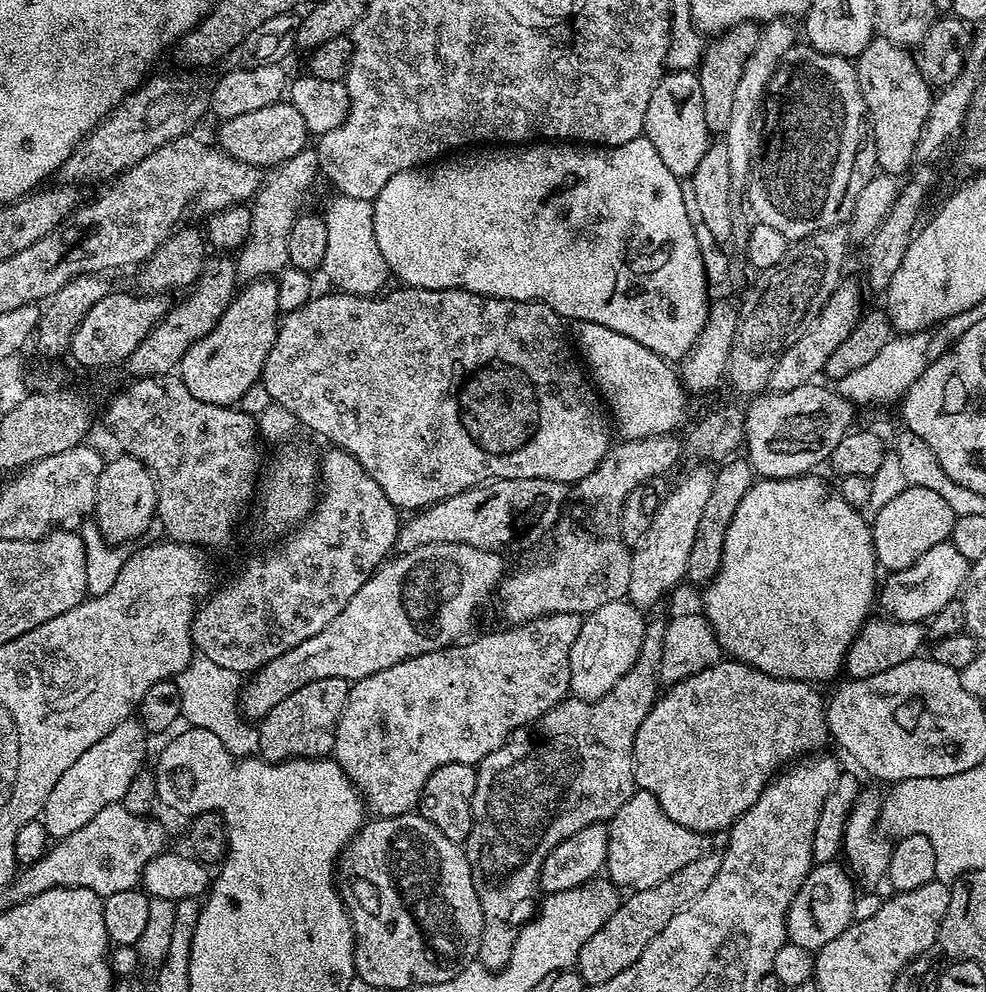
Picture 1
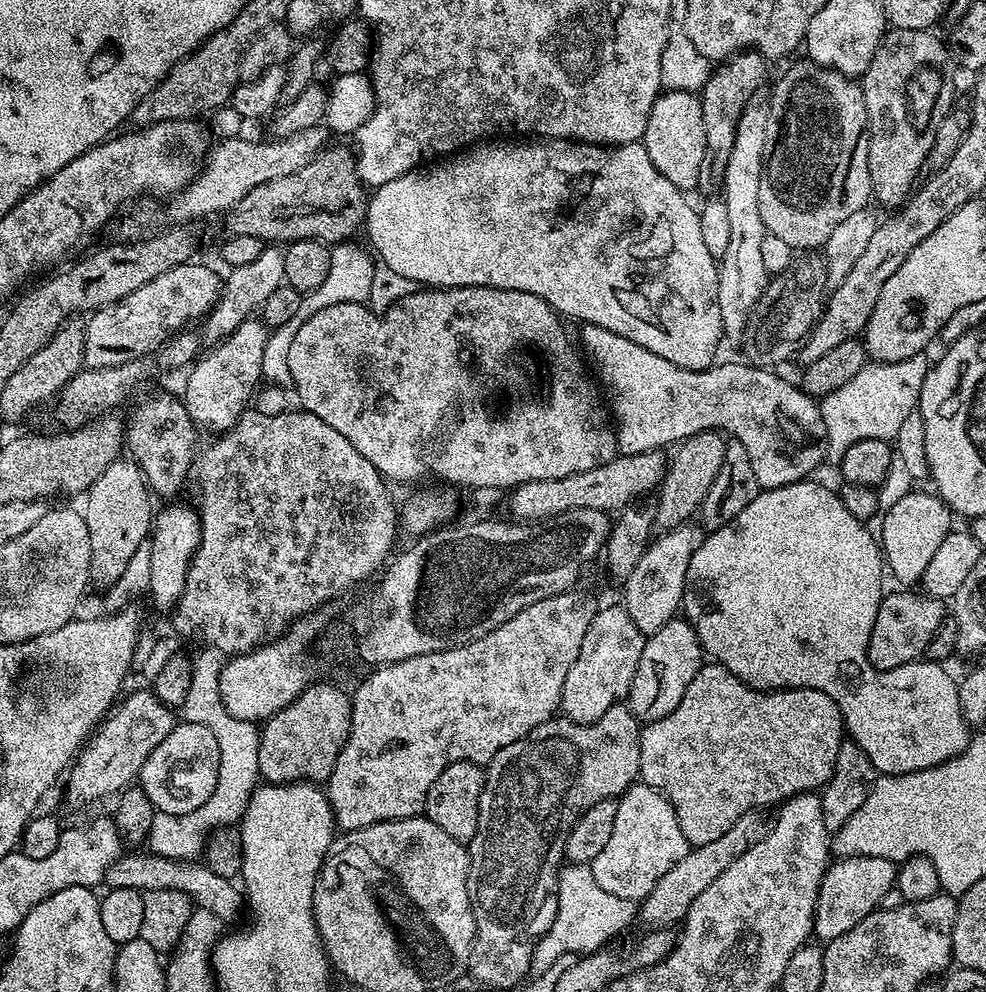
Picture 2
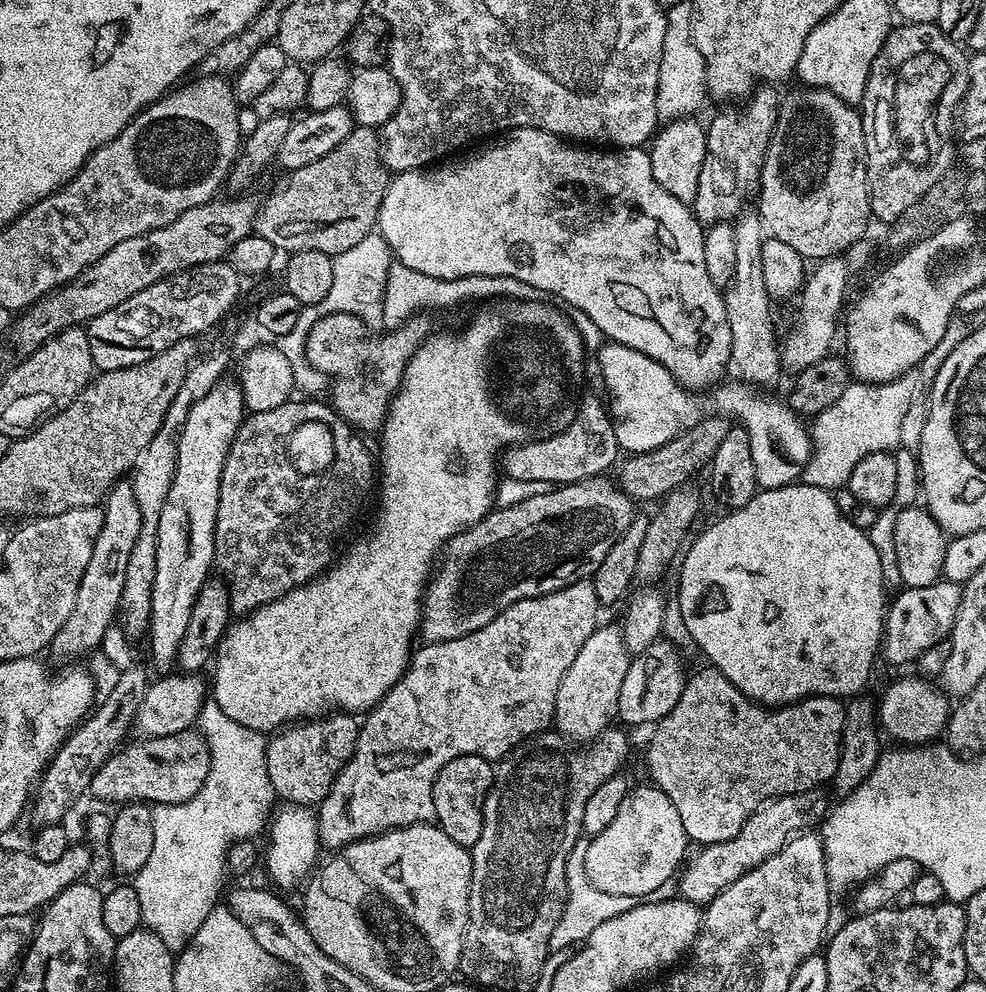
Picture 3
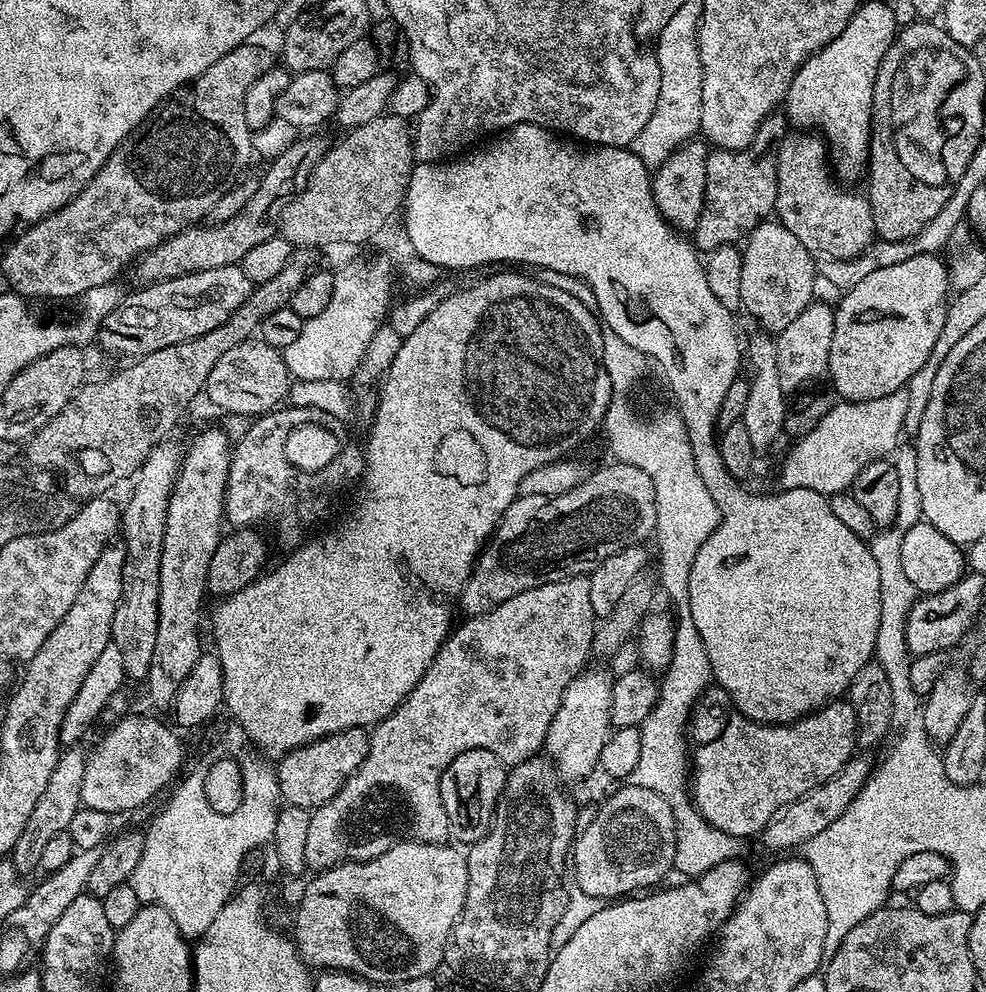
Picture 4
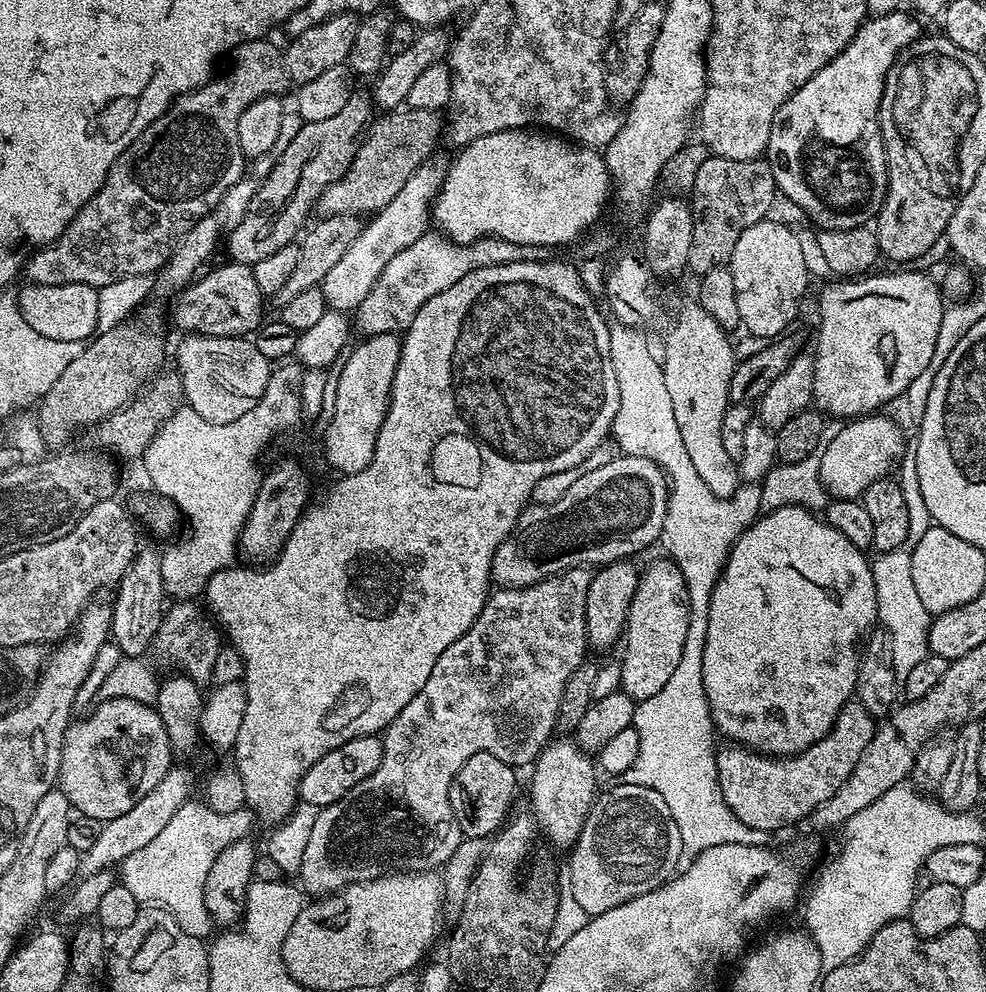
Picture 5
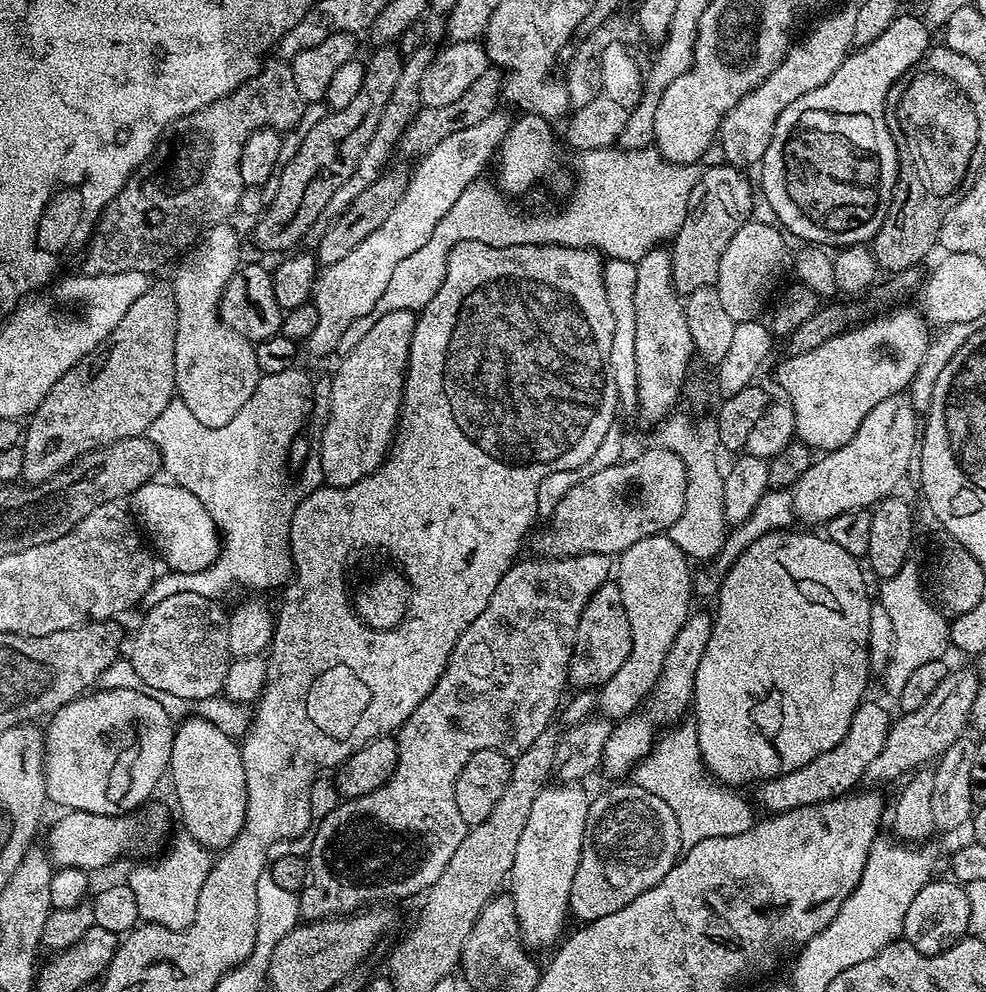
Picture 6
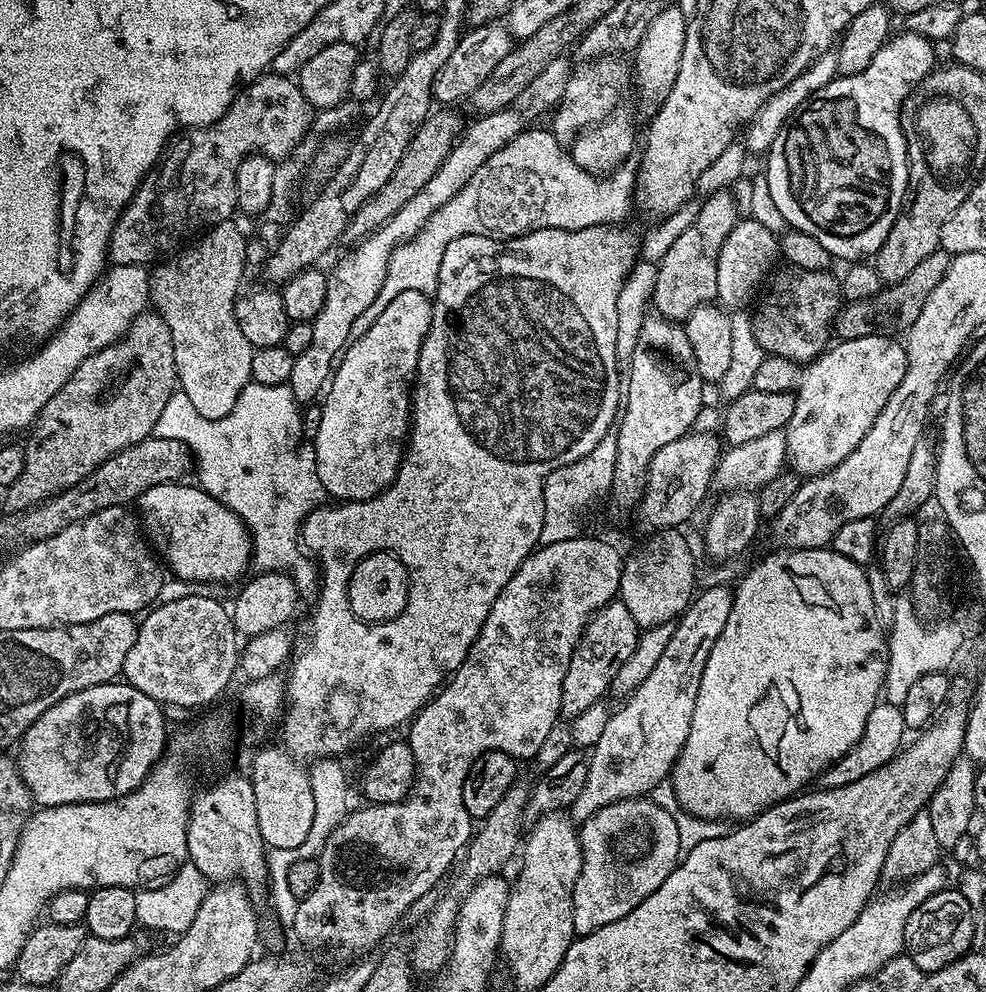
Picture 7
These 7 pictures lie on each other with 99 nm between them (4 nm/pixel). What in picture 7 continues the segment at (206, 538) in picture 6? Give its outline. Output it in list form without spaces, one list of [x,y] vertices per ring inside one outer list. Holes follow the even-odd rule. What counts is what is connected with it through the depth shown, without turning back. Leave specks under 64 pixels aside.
[[[188,482],[154,486],[141,494],[138,507],[138,516],[151,547],[166,564],[168,559],[175,579],[207,586],[236,580],[244,571],[249,571],[252,537],[247,526],[203,488],[191,488]]]

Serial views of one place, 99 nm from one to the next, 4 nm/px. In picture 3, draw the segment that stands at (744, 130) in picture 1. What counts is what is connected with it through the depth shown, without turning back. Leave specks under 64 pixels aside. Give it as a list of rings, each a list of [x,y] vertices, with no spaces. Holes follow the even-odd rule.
[[[748,210],[736,217],[734,242],[738,242],[737,259],[734,261],[734,278],[723,289],[726,318],[732,331],[733,365],[740,367],[745,381],[753,386],[768,386],[782,373],[782,352],[778,347],[778,336],[772,329],[773,301],[762,279],[762,246],[766,239],[766,229],[760,223],[759,215]]]

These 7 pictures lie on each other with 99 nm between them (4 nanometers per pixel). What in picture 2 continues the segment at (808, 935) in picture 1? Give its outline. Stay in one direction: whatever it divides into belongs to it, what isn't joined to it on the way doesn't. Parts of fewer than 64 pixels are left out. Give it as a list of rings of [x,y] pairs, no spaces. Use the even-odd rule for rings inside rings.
[[[846,856],[836,858],[824,871],[824,877],[816,899],[816,913],[812,919],[815,939],[827,942],[846,934],[862,918],[875,912],[880,907],[880,900],[891,888],[896,886],[897,861],[878,858],[877,856]]]

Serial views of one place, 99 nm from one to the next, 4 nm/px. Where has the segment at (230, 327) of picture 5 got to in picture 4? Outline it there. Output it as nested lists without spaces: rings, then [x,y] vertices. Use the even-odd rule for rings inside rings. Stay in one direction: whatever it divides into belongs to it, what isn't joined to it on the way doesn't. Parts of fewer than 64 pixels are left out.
[[[235,264],[188,272],[184,276],[140,286],[133,296],[132,293],[125,295],[119,308],[115,308],[100,325],[100,344],[108,352],[121,352],[127,358],[139,358],[154,354],[154,350],[210,334],[210,330],[222,326],[222,322],[226,322],[226,318],[230,318],[242,302],[246,302],[253,287],[244,271]]]

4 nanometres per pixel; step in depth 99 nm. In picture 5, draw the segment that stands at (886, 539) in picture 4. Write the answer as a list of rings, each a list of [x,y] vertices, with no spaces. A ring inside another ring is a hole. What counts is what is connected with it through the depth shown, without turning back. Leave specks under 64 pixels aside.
[[[907,435],[903,458],[898,465],[898,479],[905,495],[906,508],[909,511],[910,530],[907,542],[895,548],[894,551],[879,553],[875,557],[876,560],[874,558],[871,561],[876,595],[876,618],[892,649],[892,669],[897,678],[910,674],[910,670],[914,670],[914,666],[918,666],[922,658],[930,655],[927,638],[930,614],[918,598],[914,578],[911,577],[910,571],[912,546],[918,544],[918,539],[922,538],[932,525],[932,519],[926,508],[926,502],[922,499],[921,487],[918,483],[917,448],[917,435]]]

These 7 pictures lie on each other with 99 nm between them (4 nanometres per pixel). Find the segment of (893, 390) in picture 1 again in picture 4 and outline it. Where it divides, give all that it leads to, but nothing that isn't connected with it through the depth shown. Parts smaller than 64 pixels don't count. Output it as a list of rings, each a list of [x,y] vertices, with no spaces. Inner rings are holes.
[[[904,390],[886,394],[882,398],[840,400],[830,410],[830,414],[826,414],[826,418],[822,418],[822,422],[818,422],[818,426],[814,426],[814,430],[810,430],[810,434],[799,437],[793,443],[796,445],[789,450],[788,457],[785,458],[784,465],[780,468],[779,487],[781,489],[814,490],[827,497],[849,491],[854,478],[867,466],[870,460],[878,460],[896,452],[905,435],[904,423],[907,418],[907,404],[908,393]]]

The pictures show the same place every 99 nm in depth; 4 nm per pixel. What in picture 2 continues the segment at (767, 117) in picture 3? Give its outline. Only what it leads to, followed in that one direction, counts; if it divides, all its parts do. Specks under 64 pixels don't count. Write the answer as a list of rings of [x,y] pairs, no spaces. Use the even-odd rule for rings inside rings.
[[[745,50],[729,56],[717,63],[708,75],[706,86],[702,90],[702,122],[706,126],[706,154],[702,158],[702,174],[698,185],[699,191],[712,192],[724,183],[726,162],[734,146],[736,127],[742,118],[744,108],[757,99],[756,91],[764,84],[768,76],[769,61],[762,53]]]

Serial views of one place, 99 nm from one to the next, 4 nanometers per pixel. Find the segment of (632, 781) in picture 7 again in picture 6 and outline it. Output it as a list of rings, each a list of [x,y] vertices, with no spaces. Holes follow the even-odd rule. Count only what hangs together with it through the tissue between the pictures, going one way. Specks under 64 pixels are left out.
[[[696,610],[689,615],[688,620],[678,632],[677,637],[674,638],[674,642],[673,645],[670,646],[669,653],[666,654],[664,669],[661,671],[660,677],[658,678],[655,686],[653,686],[653,690],[650,695],[650,703],[652,702],[652,705],[649,706],[648,712],[644,712],[644,710],[637,710],[633,712],[632,715],[629,715],[619,721],[619,723],[613,727],[610,738],[604,746],[604,757],[602,759],[602,772],[605,772],[606,775],[620,776],[616,778],[627,777],[624,775],[626,775],[627,772],[629,775],[629,773],[635,769],[636,765],[652,751],[658,739],[658,731],[656,732],[656,720],[673,719],[672,721],[675,721],[677,718],[680,718],[675,718],[675,716],[680,716],[684,711],[686,713],[689,711],[692,702],[692,695],[694,694],[694,678],[698,674],[698,662],[702,662],[702,654],[706,650],[706,642],[710,642],[712,622],[713,617],[709,615],[709,613],[707,616],[706,613],[697,612]]]

